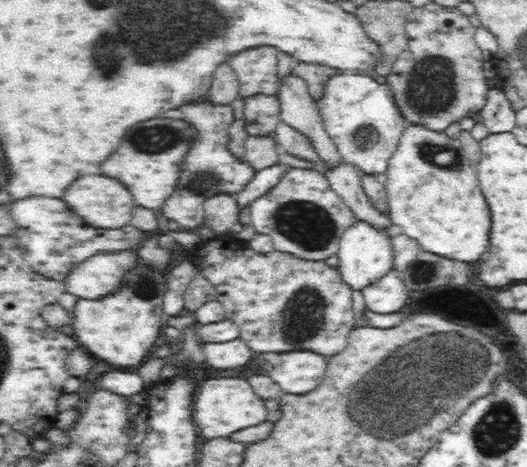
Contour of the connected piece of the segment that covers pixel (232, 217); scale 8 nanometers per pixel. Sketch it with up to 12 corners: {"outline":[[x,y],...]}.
{"outline":[[233,194],[204,203],[204,225],[216,236],[230,234],[241,207]]}

